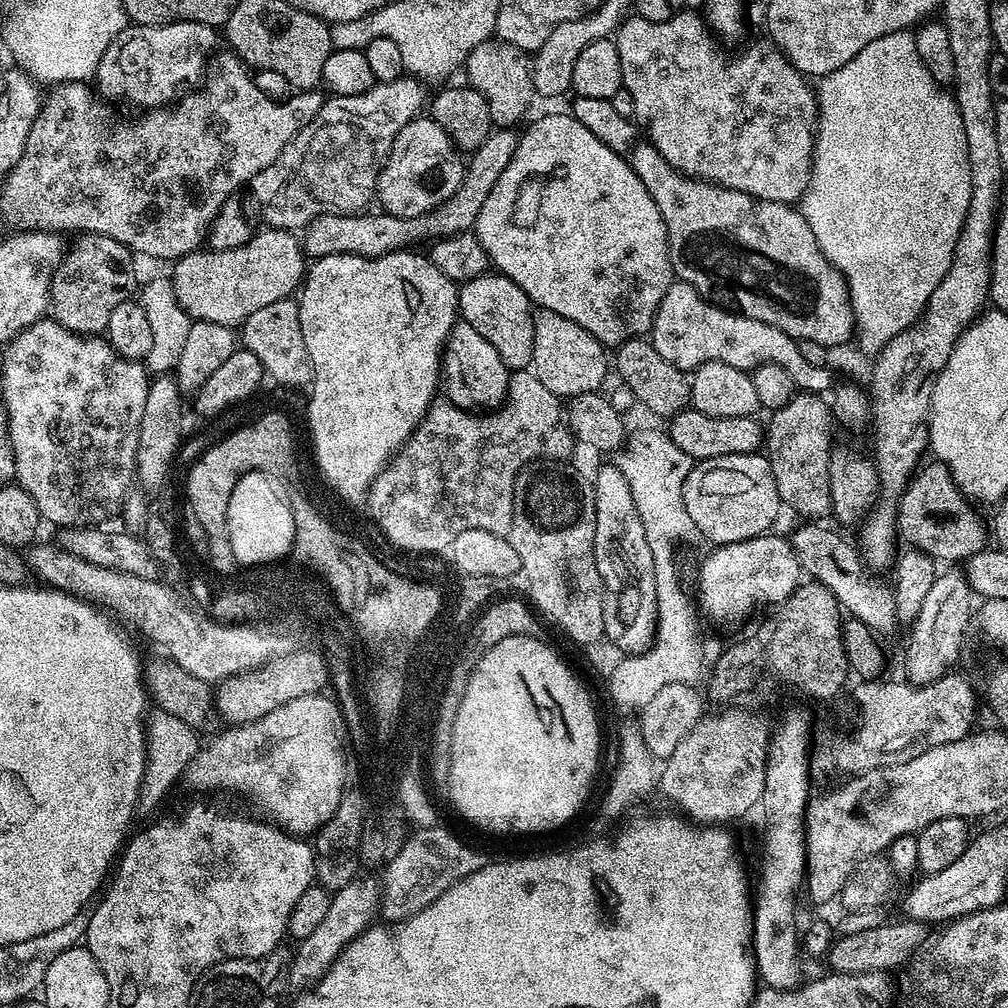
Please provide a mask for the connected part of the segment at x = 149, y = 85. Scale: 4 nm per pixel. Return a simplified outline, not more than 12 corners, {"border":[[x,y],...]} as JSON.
{"border":[[213,25],[125,26],[101,97],[163,109],[201,83]]}

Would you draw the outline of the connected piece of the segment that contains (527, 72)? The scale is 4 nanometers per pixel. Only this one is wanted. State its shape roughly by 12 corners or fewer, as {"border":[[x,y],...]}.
{"border":[[489,38],[468,55],[467,83],[496,128],[534,101],[529,57]]}

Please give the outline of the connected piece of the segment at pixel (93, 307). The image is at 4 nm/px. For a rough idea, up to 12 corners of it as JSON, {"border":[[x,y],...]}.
{"border":[[84,234],[52,275],[50,312],[107,333],[137,291],[134,253]]}

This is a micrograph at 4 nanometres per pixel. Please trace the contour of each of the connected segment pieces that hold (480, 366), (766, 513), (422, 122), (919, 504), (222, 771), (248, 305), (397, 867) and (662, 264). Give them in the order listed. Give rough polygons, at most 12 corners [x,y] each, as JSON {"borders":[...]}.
{"borders":[[[462,318],[442,353],[442,392],[465,412],[495,410],[510,369]],[[768,457],[693,463],[684,500],[712,546],[782,511]],[[431,118],[390,141],[375,199],[414,218],[446,202],[465,157]],[[925,463],[896,504],[909,549],[936,562],[986,547],[948,467]],[[328,694],[225,727],[192,788],[320,831],[344,801],[350,745]],[[291,231],[171,265],[193,321],[235,329],[306,275]],[[444,828],[405,839],[378,912],[409,920],[486,857]],[[523,129],[474,231],[533,305],[619,346],[674,283],[638,174]]]}

